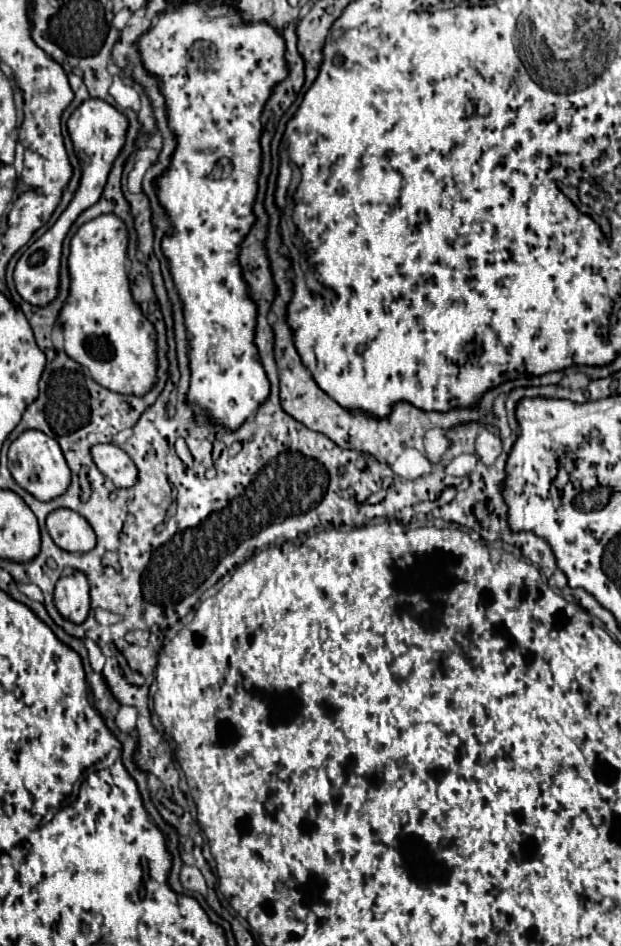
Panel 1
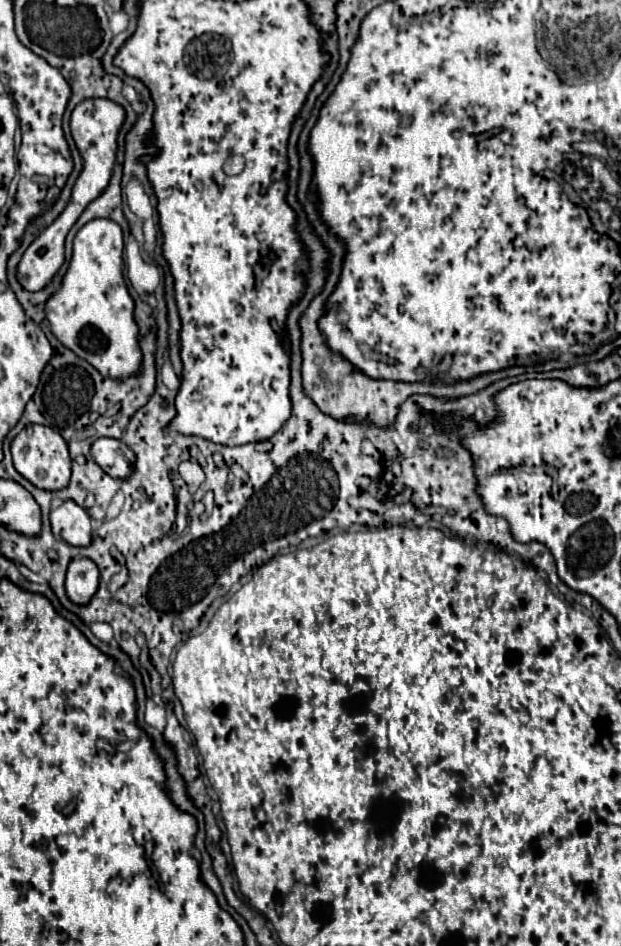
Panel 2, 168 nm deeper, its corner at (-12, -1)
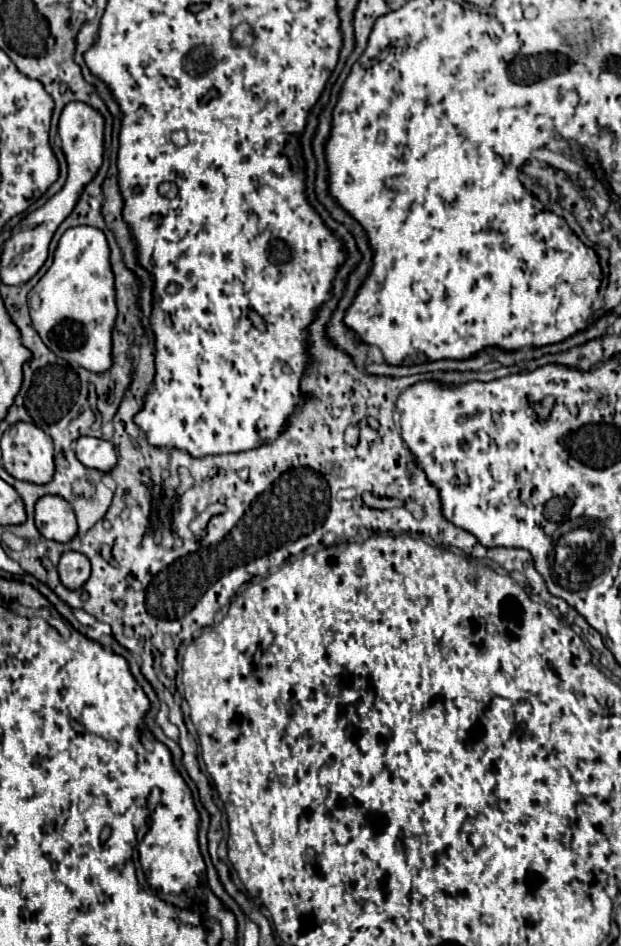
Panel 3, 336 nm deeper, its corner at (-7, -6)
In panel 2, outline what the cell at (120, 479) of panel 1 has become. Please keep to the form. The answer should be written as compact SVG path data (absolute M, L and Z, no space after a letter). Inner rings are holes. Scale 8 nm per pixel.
M95 439L91 445L91 455L97 465L115 479L129 477L133 469L133 451L129 451L129 447L125 447L125 443L119 439Z

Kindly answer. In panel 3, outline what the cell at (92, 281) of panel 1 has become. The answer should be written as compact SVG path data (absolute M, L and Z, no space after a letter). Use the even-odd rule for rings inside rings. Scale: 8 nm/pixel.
M92 226L68 228L58 242L54 262L50 270L40 278L34 290L28 294L32 326L44 340L44 344L60 358L76 362L90 372L108 372L112 366L112 332L116 326L118 306L114 300L114 274L110 266L110 246L102 230Z

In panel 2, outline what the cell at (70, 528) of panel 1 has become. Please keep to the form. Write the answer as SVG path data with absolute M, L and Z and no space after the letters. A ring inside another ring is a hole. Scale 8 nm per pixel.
M63 501L55 507L49 521L55 537L61 537L75 547L87 547L91 543L91 517L75 501Z

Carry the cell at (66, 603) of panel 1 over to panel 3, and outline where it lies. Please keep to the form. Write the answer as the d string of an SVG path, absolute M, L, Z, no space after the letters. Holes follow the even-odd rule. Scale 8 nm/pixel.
M66 552L58 562L58 574L66 588L80 590L90 578L90 562L80 552Z

